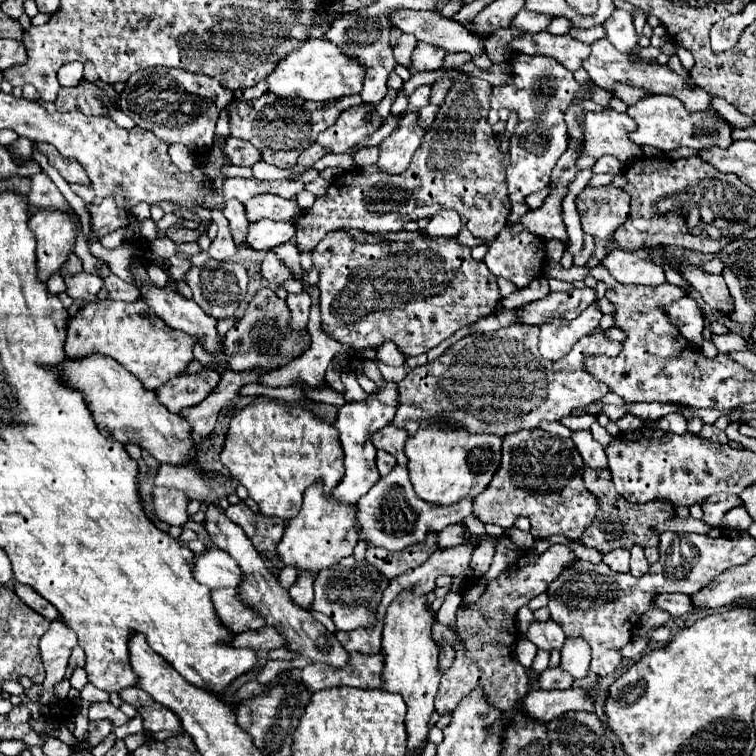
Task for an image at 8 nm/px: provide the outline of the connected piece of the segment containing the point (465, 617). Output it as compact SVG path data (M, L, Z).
M551 545L551 549L547 549L547 551L535 561L535 565L531 565L531 563L521 563L521 565L513 565L513 567L509 567L507 571L503 571L495 581L489 583L487 591L483 593L483 597L481 597L477 603L471 603L471 605L465 605L465 603L463 603L463 605L459 607L459 611L457 611L457 629L459 629L459 637L463 639L465 645L459 645L459 643L457 643L455 633L453 633L449 627L445 627L445 625L441 625L441 623L435 623L435 625L433 625L433 639L435 639L437 643L439 643L439 641L449 643L449 645L453 645L453 647L457 649L455 661L453 661L453 665L443 673L441 683L439 683L439 691L437 691L437 697L435 697L435 709L437 709L439 715L453 713L453 709L459 705L459 701L461 701L465 695L469 695L469 693L471 693L475 687L479 687L479 685L485 689L489 703L495 705L497 709L513 709L515 703L521 701L521 699L527 695L529 685L531 685L531 683L529 683L529 671L527 671L519 661L515 661L515 659L511 657L511 645L513 645L515 639L517 639L517 621L515 621L515 619L517 619L517 611L519 611L525 603L529 603L533 597L545 593L547 587L549 587L565 569L569 569L575 561L577 561L577 555L571 551L571 547L567 547L567 545Z

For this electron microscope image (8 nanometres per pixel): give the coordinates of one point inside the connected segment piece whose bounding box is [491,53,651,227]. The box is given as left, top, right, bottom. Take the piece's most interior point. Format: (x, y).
(540, 90)

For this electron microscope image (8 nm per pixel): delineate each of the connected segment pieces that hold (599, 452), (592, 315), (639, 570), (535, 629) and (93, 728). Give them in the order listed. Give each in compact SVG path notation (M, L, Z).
M573 431L571 435L579 455L583 457L583 461L595 469L601 469L601 467L607 467L607 461L605 461L605 451L601 447L601 443L597 443L593 437L591 437L591 431Z
M591 303L577 319L567 321L565 319L553 319L540 327L539 352L545 359L557 361L565 357L571 351L574 344L591 335L593 329L599 327L603 313L599 309L599 303Z
M635 545L635 547L631 549L631 575L641 577L641 575L645 575L647 571L649 571L649 563L647 563L647 559L645 559L645 555L643 555L643 549L641 549L639 545Z
M549 619L549 621L533 621L529 625L529 641L533 645L537 645L539 649L553 651L553 649L563 647L565 633L553 619Z
M89 721L89 745L99 745L111 733L111 729L113 725L109 721Z

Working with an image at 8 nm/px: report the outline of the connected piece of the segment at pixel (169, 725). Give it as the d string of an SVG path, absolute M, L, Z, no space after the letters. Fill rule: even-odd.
M123 689L121 693L121 699L129 705L133 705L143 723L145 723L145 729L147 731L173 731L173 733L181 733L181 723L177 721L177 715L171 711L171 709L165 709L163 705L157 705L157 701L153 701L143 689Z

